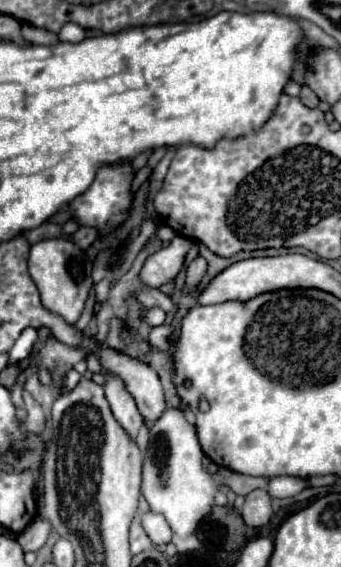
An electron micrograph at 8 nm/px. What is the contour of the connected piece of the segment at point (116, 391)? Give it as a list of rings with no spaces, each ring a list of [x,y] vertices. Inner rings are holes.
[[[109,377],[109,381],[105,383],[105,397],[107,397],[111,413],[115,415],[119,425],[135,441],[137,433],[139,433],[139,429],[143,425],[143,417],[137,411],[137,405],[135,405],[133,397],[123,389],[123,383],[117,377]]]

